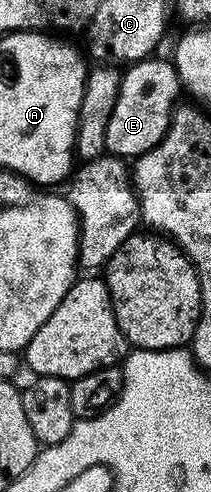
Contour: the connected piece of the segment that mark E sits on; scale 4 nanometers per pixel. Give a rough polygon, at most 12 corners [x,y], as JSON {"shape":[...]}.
{"shape":[[168,59],[122,71],[110,156],[141,156],[169,128],[183,85]]}

